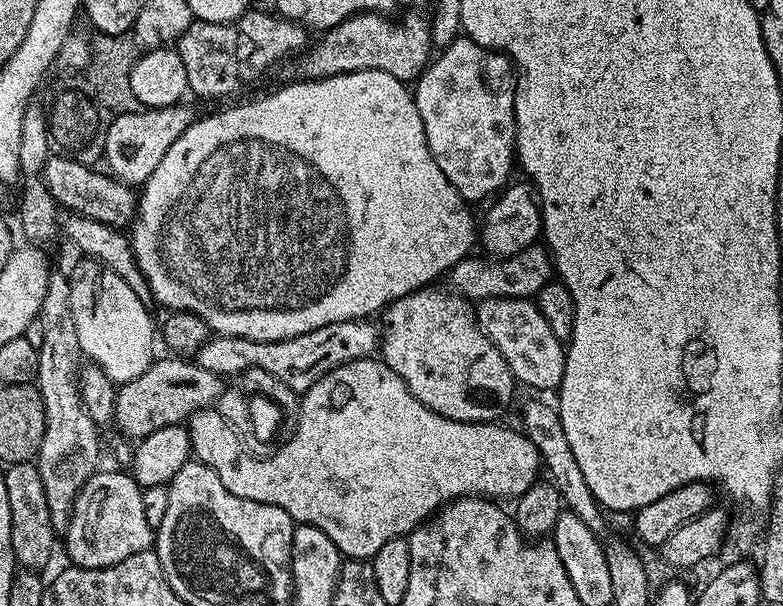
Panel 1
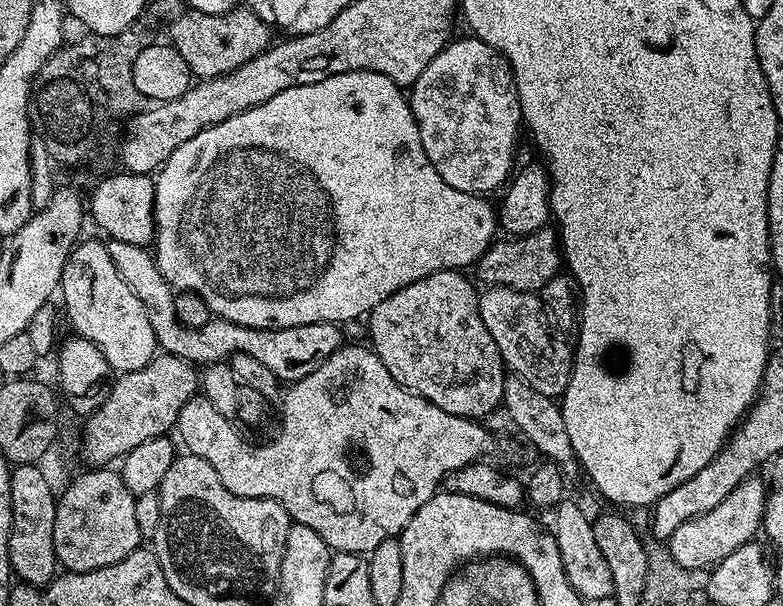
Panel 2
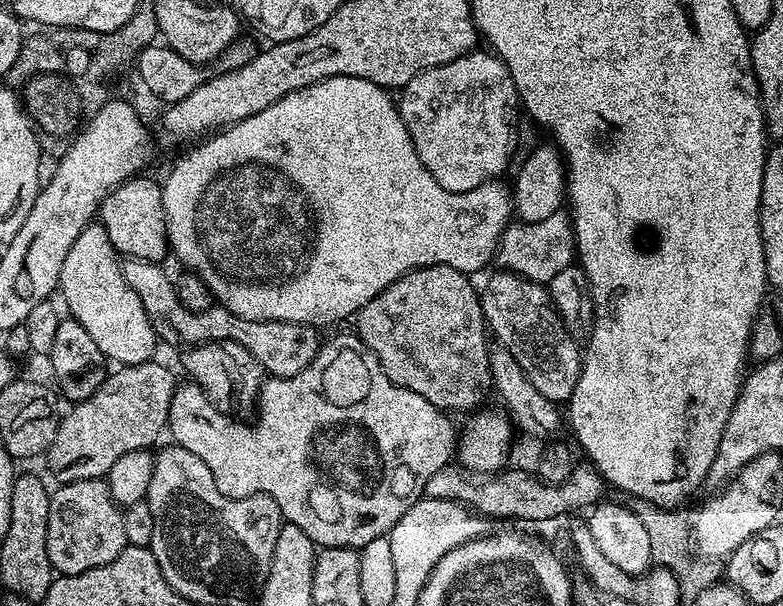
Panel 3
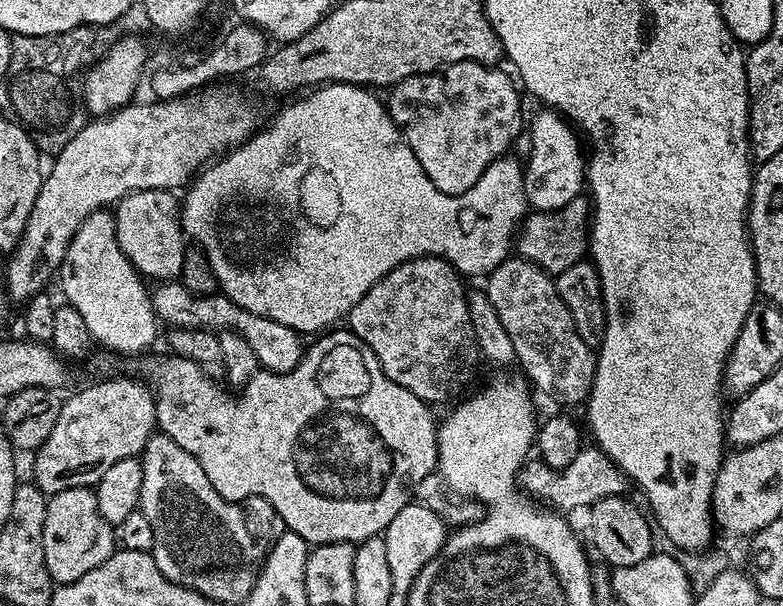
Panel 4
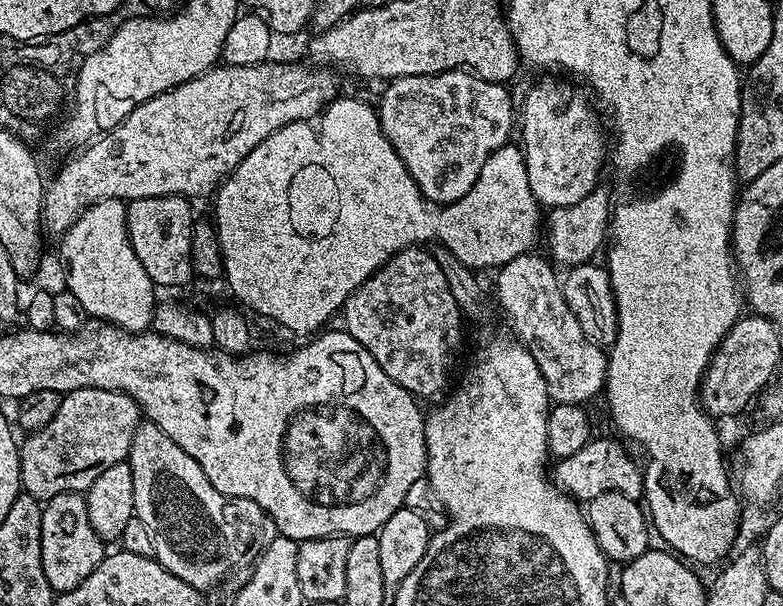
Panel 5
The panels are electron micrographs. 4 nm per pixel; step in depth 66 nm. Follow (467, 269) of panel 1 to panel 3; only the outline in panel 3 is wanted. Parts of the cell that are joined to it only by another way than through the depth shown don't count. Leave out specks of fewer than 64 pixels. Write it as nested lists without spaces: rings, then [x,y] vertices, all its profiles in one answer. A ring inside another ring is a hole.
[[[561,210],[550,214],[550,218],[542,218],[542,222],[509,223],[500,235],[500,245],[496,248],[494,260],[503,271],[547,286],[558,270],[573,267],[576,260],[576,235],[572,229],[571,215]]]

